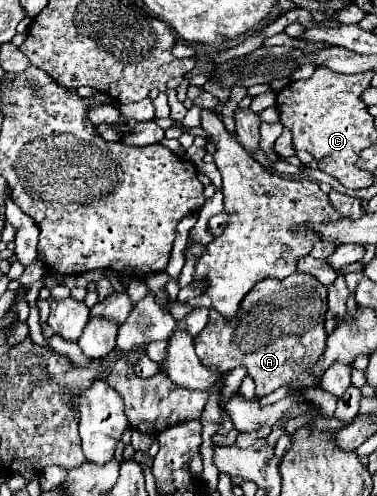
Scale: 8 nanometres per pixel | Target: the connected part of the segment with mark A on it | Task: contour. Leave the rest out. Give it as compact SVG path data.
M295 272L283 280L265 278L243 298L233 322L225 322L215 308L209 308L207 326L193 338L195 352L203 366L221 374L235 366L245 366L247 374L255 380L257 398L293 382L313 386L315 374L311 374L311 370L315 362L323 358L327 342L323 328L325 312L327 288L311 274Z

